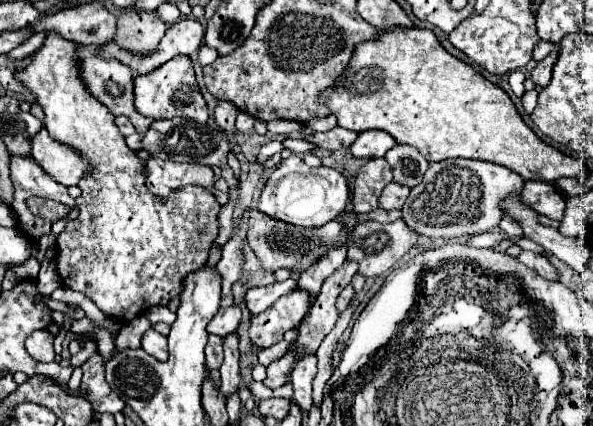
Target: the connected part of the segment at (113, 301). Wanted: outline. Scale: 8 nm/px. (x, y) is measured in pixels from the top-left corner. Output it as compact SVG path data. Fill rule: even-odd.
M49 31L45 43L35 51L35 59L19 71L17 79L37 95L37 103L45 111L45 127L49 135L75 147L85 159L89 159L91 171L79 181L81 197L77 197L79 217L69 221L65 231L57 237L57 271L61 283L73 291L85 293L105 315L119 321L131 321L145 313L153 305L167 305L169 299L181 293L181 281L193 269L199 269L207 261L207 249L219 234L218 214L221 205L209 189L197 185L185 185L172 192L169 199L161 199L145 187L145 161L125 145L125 137L113 123L113 115L95 97L89 95L79 79L77 43L63 39L59 33Z

